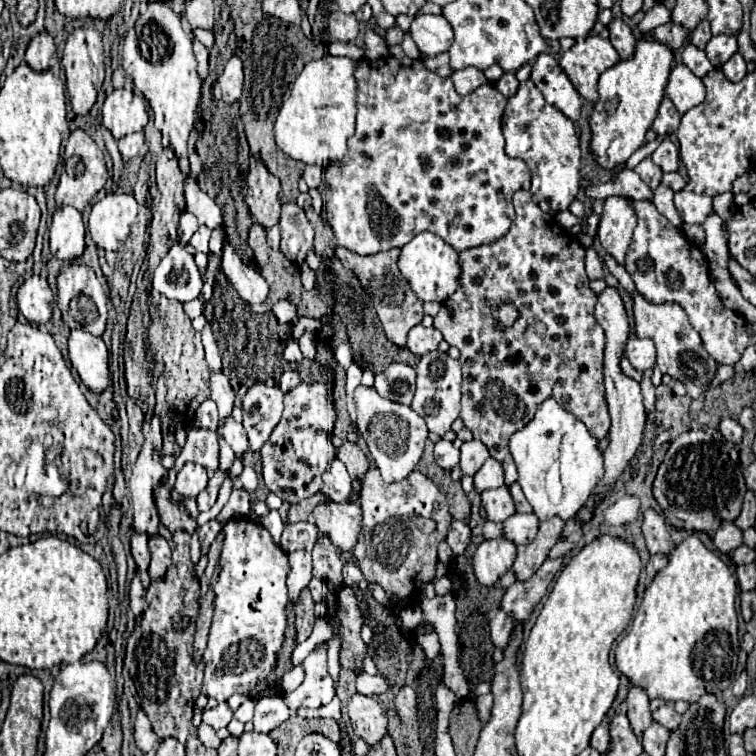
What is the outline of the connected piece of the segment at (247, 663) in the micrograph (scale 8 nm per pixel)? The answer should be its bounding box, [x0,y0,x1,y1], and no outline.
[202,518,288,700]

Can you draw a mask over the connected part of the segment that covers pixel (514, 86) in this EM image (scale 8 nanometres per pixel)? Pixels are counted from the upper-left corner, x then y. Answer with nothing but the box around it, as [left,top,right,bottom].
[496,72,518,98]

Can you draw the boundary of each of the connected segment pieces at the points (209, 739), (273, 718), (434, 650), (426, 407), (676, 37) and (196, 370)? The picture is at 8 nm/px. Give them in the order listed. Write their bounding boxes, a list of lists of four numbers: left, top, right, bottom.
[[198,723,220,749],[254,696,288,734],[418,632,440,660],[412,352,462,436],[652,24,690,50],[148,298,210,456]]

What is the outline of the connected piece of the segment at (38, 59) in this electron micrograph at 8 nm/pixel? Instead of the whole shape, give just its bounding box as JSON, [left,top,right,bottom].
[26,32,58,70]

